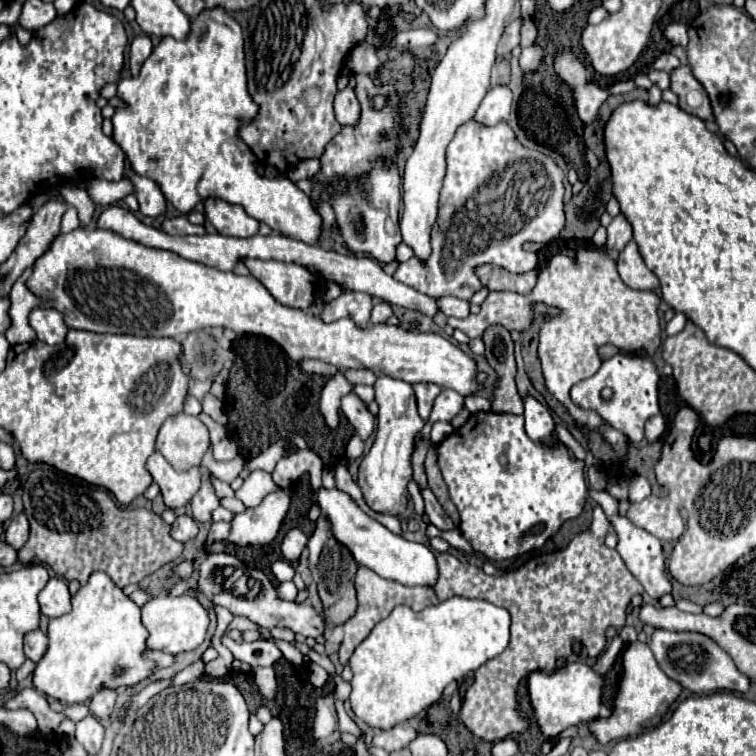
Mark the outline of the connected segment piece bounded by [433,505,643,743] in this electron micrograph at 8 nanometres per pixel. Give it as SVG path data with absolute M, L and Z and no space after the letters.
M597 505L593 509L593 521L589 529L577 533L571 543L555 553L549 555L539 555L519 567L517 571L505 573L505 575L487 575L483 569L471 565L471 563L461 563L449 553L443 553L437 557L439 563L439 581L435 583L435 593L439 601L445 601L449 597L467 597L467 599L485 599L493 605L505 607L511 615L511 641L509 647L497 655L495 659L487 661L483 667L475 671L475 683L467 689L463 707L459 713L459 719L467 725L467 729L485 739L485 741L501 741L507 735L513 733L523 733L529 727L529 719L521 715L519 711L519 699L517 699L517 687L521 679L529 677L533 671L547 671L552 673L556 670L557 659L559 657L571 657L577 649L581 649L583 655L589 659L597 659L607 645L607 629L615 627L617 631L625 625L627 617L627 605L631 603L631 597L637 593L643 593L643 585L627 571L621 555L617 551L611 551L605 545L605 535L609 531L609 519L603 513L603 509Z

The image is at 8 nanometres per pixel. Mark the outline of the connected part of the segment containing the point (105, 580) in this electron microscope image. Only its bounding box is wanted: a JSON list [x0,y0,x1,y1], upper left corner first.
[33,571,157,703]

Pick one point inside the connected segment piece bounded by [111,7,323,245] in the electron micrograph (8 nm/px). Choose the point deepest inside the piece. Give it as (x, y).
(179, 122)

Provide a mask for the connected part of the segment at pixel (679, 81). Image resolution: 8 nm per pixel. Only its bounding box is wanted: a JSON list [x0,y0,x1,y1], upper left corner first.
[671,65,713,121]

